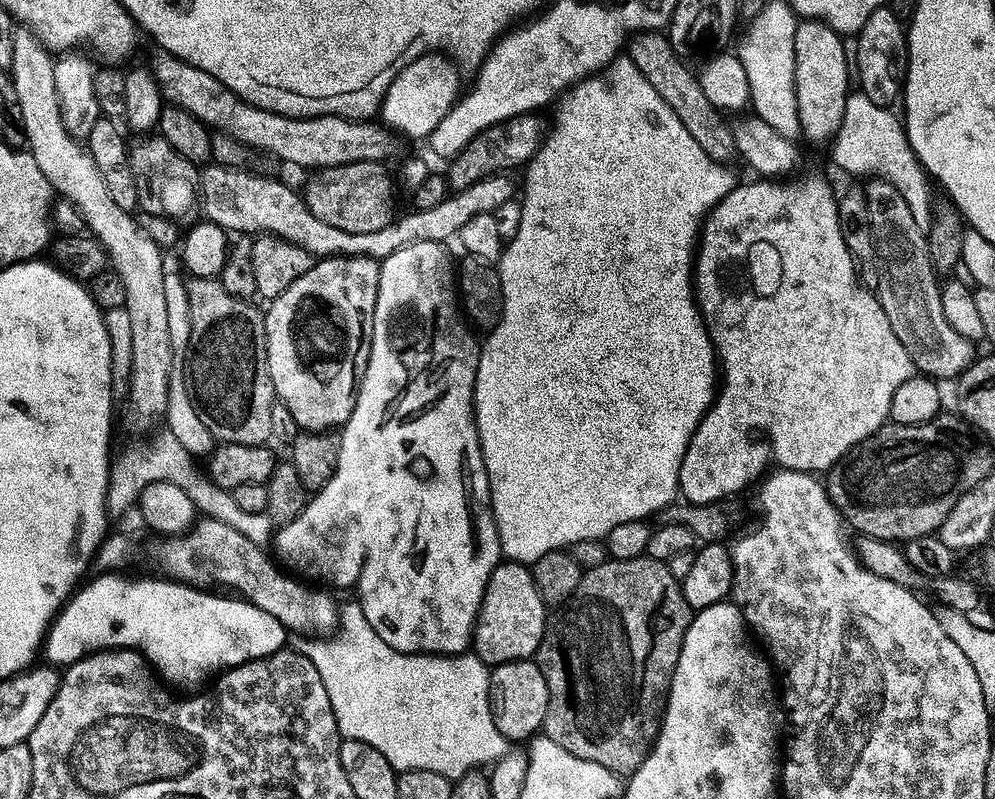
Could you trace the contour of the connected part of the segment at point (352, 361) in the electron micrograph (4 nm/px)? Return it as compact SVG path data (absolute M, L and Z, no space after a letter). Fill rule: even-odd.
M337 256L333 259L321 259L286 294L282 294L277 300L271 301L266 312L266 334L268 335L268 361L270 362L270 378L274 382L279 403L288 407L288 412L292 415L292 420L297 424L297 429L305 432L330 432L343 429L345 424L350 422L350 418L356 409L356 398L360 395L360 382L363 380L370 354L372 353L372 339L374 338L374 310L378 310L378 286L380 285L380 265L381 261L373 260L370 257L350 257Z

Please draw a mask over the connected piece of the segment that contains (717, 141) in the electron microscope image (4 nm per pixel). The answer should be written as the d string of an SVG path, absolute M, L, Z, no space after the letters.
M645 32L637 35L630 44L630 48L633 48L633 52L630 52L630 59L638 66L638 70L642 71L654 90L658 90L658 94L661 94L663 100L682 120L686 130L690 131L713 163L729 165L732 162L731 158L737 157L734 136L730 127L724 120L722 122L723 115L707 98L695 71L692 72L685 65L687 63L669 44L669 37L658 32Z

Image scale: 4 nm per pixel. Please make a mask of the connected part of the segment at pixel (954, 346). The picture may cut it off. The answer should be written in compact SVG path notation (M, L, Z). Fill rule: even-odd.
M876 178L873 181L866 188L866 199L876 258L882 265L883 279L878 288L882 293L886 318L890 318L898 342L906 346L913 365L923 375L940 382L955 381L974 363L978 352L972 349L975 348L973 341L962 338L962 334L946 322L946 310L942 310L942 284L936 281L938 269L932 262L925 229L914 222L914 213L910 206L906 206L906 198L902 198L888 180Z

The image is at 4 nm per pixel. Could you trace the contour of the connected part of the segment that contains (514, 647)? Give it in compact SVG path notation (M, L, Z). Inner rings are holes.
M511 562L501 563L486 586L480 617L476 620L475 655L489 666L532 660L540 650L549 623L550 609L534 582L531 567Z

